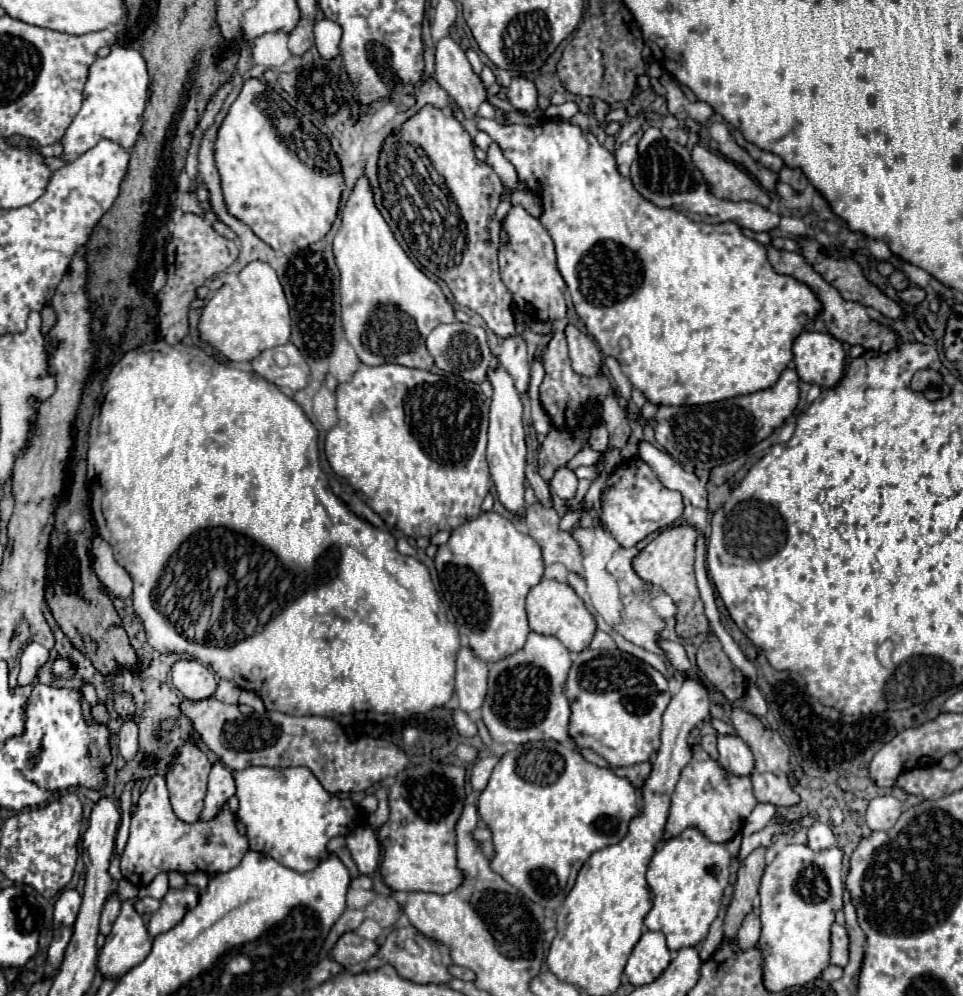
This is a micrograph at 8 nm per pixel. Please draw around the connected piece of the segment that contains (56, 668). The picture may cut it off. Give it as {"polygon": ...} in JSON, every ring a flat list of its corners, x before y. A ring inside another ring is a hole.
{"polygon":[[61,658,61,660,57,660,57,662,53,664,53,672,55,672,57,676,71,676,71,674,75,674,73,668,75,668,75,666,73,666,69,660,65,660,65,658]]}

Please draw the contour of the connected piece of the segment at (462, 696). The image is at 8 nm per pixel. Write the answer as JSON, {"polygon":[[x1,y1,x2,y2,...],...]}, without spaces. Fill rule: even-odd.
{"polygon":[[461,648,457,656,455,692,459,696,459,706,465,712,475,712,481,708,487,692,487,664,475,658,471,648]]}

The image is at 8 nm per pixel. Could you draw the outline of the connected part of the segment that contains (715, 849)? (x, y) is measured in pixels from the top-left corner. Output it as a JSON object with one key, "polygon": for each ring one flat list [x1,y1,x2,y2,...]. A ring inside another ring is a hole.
{"polygon":[[687,828,679,836,669,838,651,858,647,882,653,890,653,908,645,916,645,926,663,932,671,952,685,946,697,946,705,940,711,922,717,918,725,888,729,886,729,858,731,854,725,844,707,840,695,828]]}

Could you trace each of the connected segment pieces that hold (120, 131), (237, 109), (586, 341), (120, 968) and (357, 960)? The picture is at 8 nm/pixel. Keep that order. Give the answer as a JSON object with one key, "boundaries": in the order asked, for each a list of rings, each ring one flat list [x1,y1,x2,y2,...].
{"boundaries":[[[113,44,109,56,97,58,89,68,89,78,83,92,83,106,71,122,71,126,67,128,65,136,61,138,61,160,73,162,77,156,93,148,103,138,117,142,123,148,133,148,143,124,147,94,149,76,141,52,125,48,121,44]],[[257,78,245,80,213,144,227,212,247,224,265,244,285,254,319,242,333,226,345,176,331,142]],[[573,324,565,326,565,336,567,336,573,370,583,376,597,376,601,372,603,356,601,356,599,346,595,344,595,340]],[[133,900,123,902,121,906,121,914,117,916,111,932,105,938,103,948,97,954,97,970,103,978,111,978,111,980,119,980,123,974,127,974,131,968,135,968,137,964,141,964,147,954,151,952,151,938,147,934,147,926,141,920,141,916,135,912,133,908]],[[347,932,339,938,335,948,331,950,331,958,345,968,367,962,373,954,377,954,379,944,375,940,365,940,355,932]]]}

